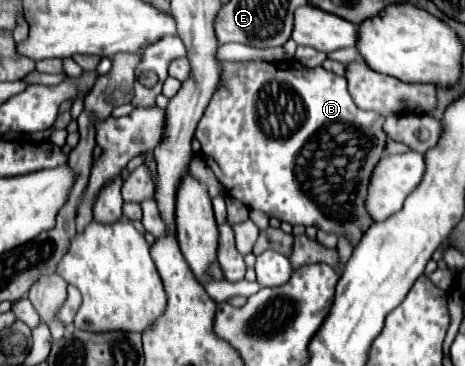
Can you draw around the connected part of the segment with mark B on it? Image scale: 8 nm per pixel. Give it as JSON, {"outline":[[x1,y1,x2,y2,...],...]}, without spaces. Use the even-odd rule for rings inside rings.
{"outline":[[296,60,273,62,273,64,267,64,267,62,221,62,221,66,223,66,223,70,221,70,221,78,223,78,221,86,213,94,213,98,211,98,205,114,201,116,199,126,197,126,195,134,193,134,201,142,201,154,203,154,205,164,215,172,217,180,225,186,225,190,233,198,243,202,245,206,263,210,269,216,275,216,281,222,289,222,293,226,297,226,297,224,317,226,321,230,335,232,337,236,341,232,347,232,351,244,355,246,361,240,363,232,371,224,371,218,365,212,365,198,367,198,367,184,369,184,369,178,371,178,371,168,379,162,379,158,383,154,383,148,385,148,385,142,387,142,387,136,385,136,385,132,381,128,385,118,381,118,375,112,365,112,365,110,357,108,353,98,347,92,347,80,343,76,327,72,322,66,308,68]]}

